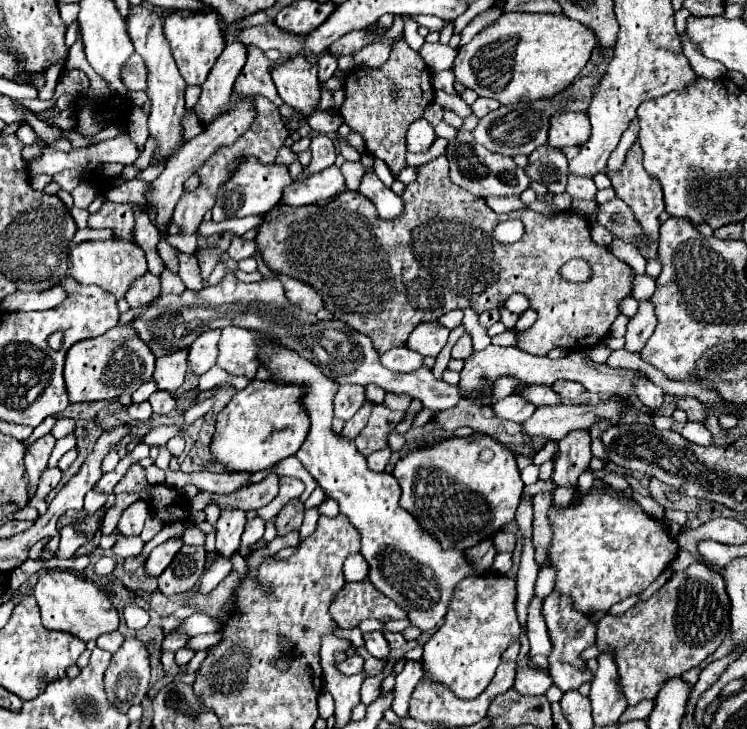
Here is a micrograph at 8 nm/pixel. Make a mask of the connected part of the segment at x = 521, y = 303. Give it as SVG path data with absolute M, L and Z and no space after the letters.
M512 294L512 296L504 302L504 306L506 306L510 312L514 312L514 314L522 314L530 304L528 304L528 300L526 300L522 294Z

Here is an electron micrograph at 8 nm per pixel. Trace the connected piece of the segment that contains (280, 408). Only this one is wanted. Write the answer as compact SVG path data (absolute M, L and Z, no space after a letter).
M252 380L218 414L210 454L228 470L246 470L254 474L294 456L306 434L308 416L300 406L300 390L296 390L296 386L278 386L268 380Z

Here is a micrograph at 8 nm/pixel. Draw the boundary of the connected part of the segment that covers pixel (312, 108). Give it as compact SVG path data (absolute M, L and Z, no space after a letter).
M292 58L272 70L272 80L280 98L296 112L310 116L318 110L320 82L316 64L310 64L306 58Z

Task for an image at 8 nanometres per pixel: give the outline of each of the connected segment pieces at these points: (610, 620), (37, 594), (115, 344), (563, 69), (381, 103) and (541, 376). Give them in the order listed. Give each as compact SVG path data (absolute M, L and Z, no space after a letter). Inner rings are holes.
M692 564L674 576L648 600L620 616L606 614L598 622L596 646L600 652L612 648L618 666L618 682L628 700L636 706L642 700L652 700L660 682L706 660L724 640L730 626L730 598L722 574L708 570L704 564Z
M48 570L40 574L34 586L34 598L42 612L42 624L48 630L70 632L84 642L90 642L118 628L118 610L112 606L110 598L94 582L80 580L68 570Z
M116 326L98 338L76 342L66 352L64 380L70 402L94 402L94 400L114 400L122 392L132 394L144 380L154 374L154 354L140 340L136 330L126 326Z
M504 12L496 22L488 24L484 30L480 30L472 38L470 44L460 48L452 70L456 74L456 80L462 82L466 88L474 90L478 96L494 98L500 104L532 102L532 100L540 100L540 98L550 98L556 92L564 90L586 66L596 44L598 44L596 34L588 26L584 26L578 20L572 20L564 14Z
M404 40L404 46L392 48L388 64L380 72L348 72L344 90L346 102L340 108L344 122L364 138L366 150L374 158L384 160L396 178L398 172L406 168L406 130L414 120L424 116L424 108L434 100L434 88L426 62ZM390 82L394 82L400 90L398 100L392 100L388 94Z
M490 344L484 350L474 350L466 360L464 360L464 368L460 372L460 386L466 392L484 392L488 388L492 388L492 384L502 378L502 376L510 376L516 378L520 384L528 386L528 384L544 384L544 386L552 386L556 380L565 379L581 383L586 390L604 394L604 396L630 396L632 394L632 372L624 370L624 368L612 368L606 362L604 364L594 364L588 358L582 356L582 352L572 352L566 358L558 358L558 360L550 360L544 356L534 356L528 354L520 348L506 348L506 346L494 346Z

